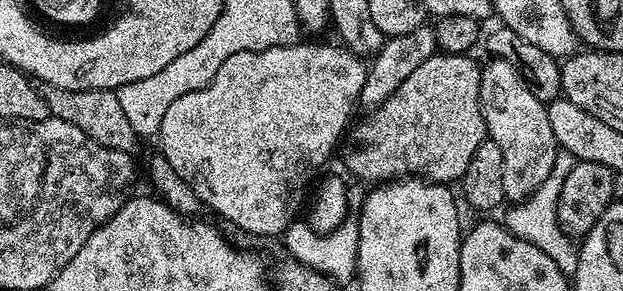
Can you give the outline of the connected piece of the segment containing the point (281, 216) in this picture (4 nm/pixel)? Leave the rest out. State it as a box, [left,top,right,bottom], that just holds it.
[159,44,367,237]

